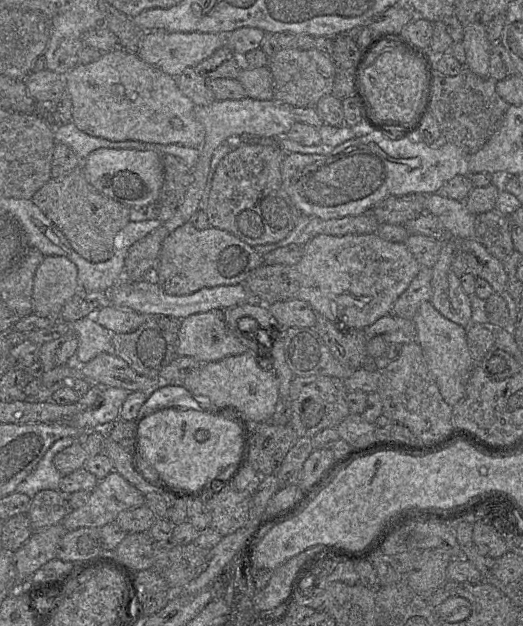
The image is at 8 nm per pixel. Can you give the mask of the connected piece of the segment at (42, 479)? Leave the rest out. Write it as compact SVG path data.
M63 437L47 450L35 469L17 486L16 492L33 498L41 490L58 490L62 474L54 465L55 455L78 441L76 437Z

